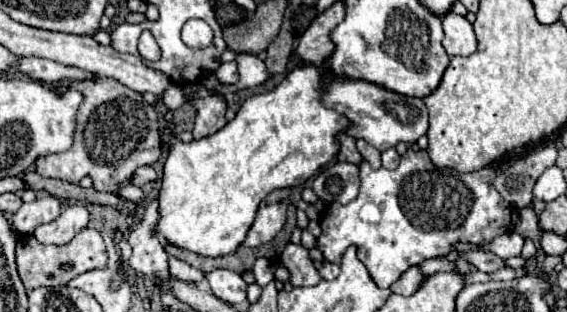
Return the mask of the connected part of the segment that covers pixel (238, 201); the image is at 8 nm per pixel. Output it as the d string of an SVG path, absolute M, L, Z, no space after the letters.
M299 65L273 91L257 93L245 99L239 107L237 117L229 121L223 129L199 141L193 139L191 143L183 143L171 131L171 113L167 111L165 141L169 145L169 157L163 165L163 181L159 189L159 221L155 233L161 235L169 245L183 247L203 257L223 257L235 253L247 237L259 203L267 197L267 193L279 187L303 185L339 151L339 141L335 141L335 133L347 127L347 117L321 105L317 93L319 79L321 67Z

